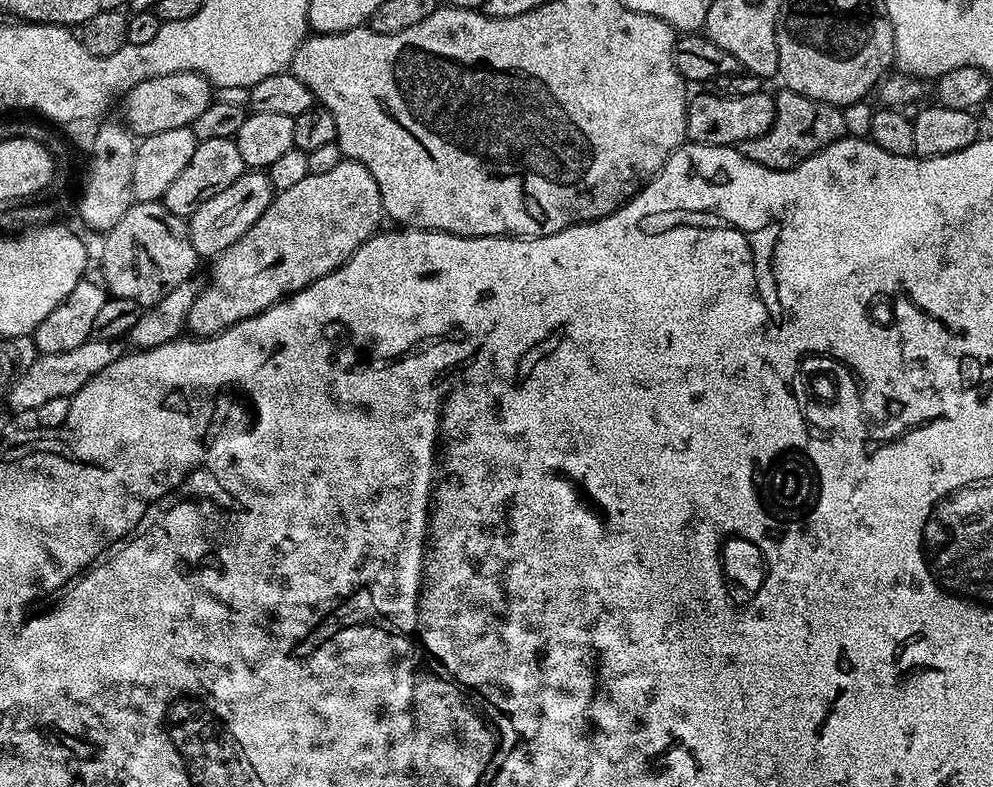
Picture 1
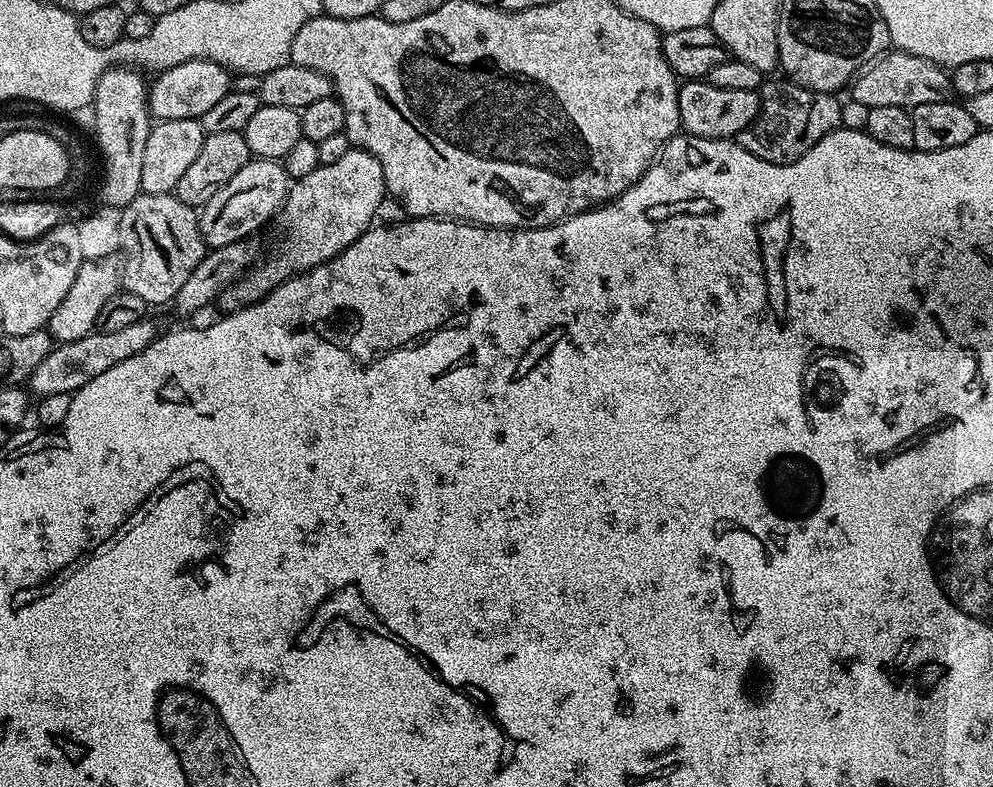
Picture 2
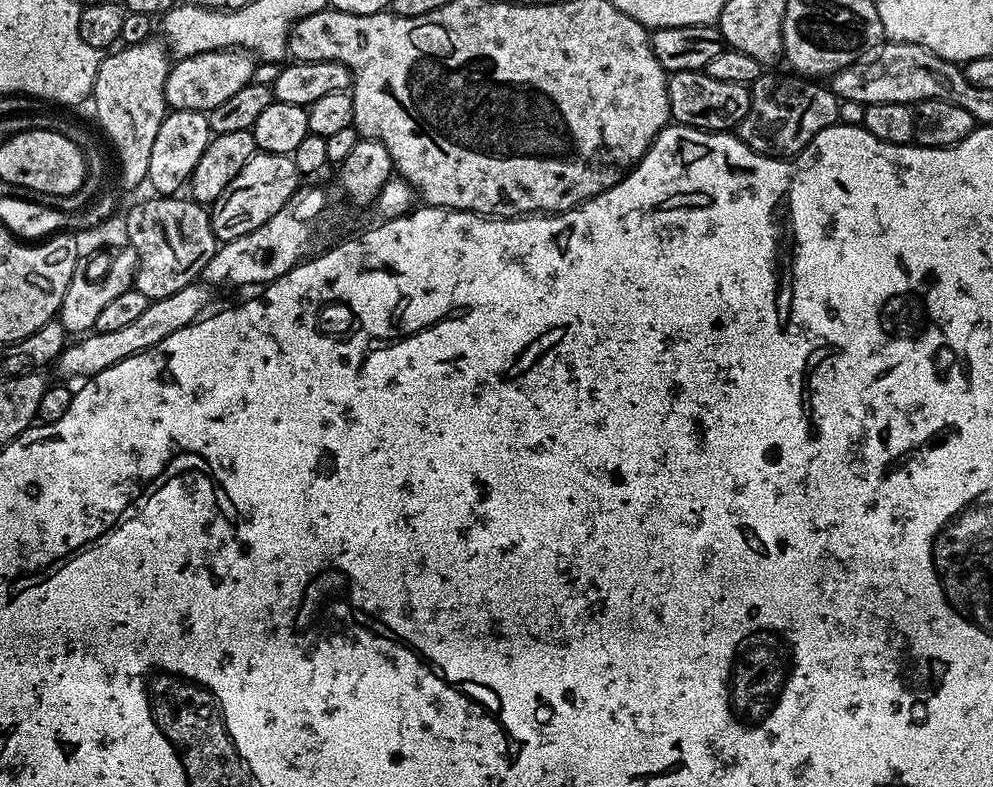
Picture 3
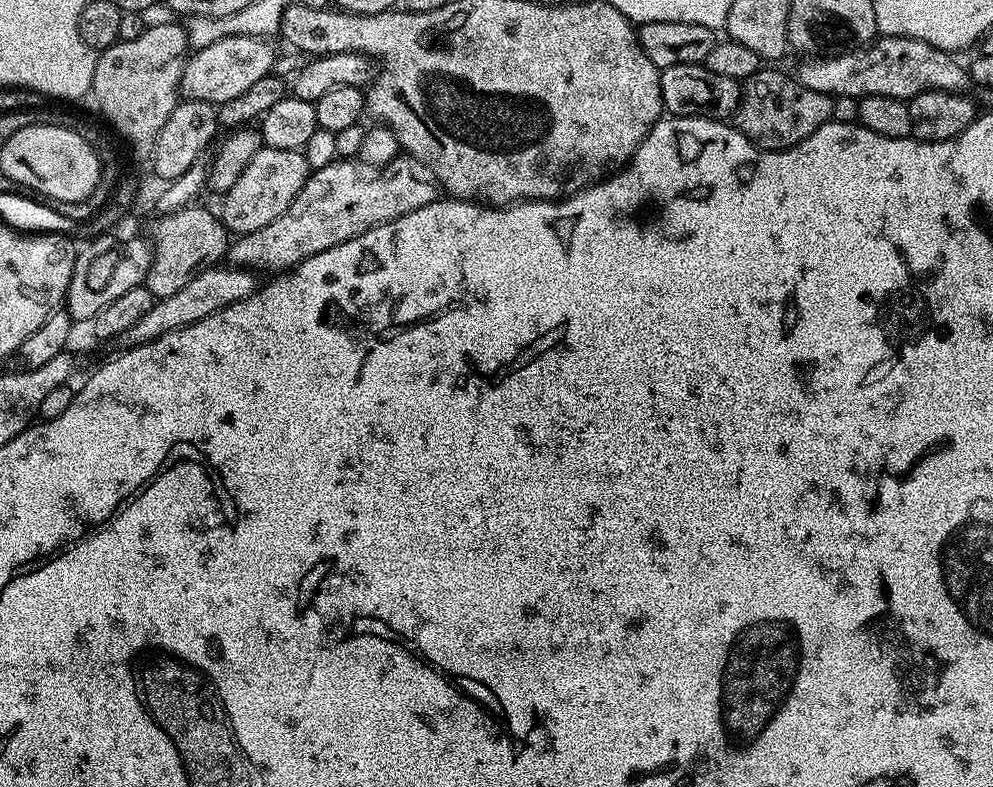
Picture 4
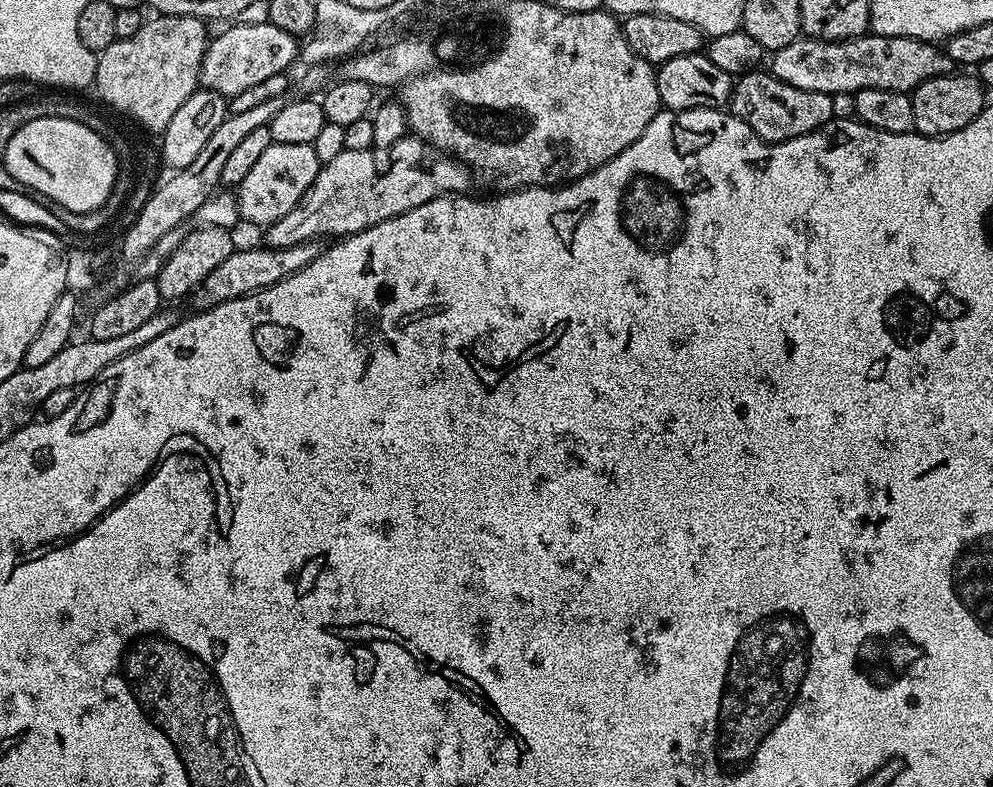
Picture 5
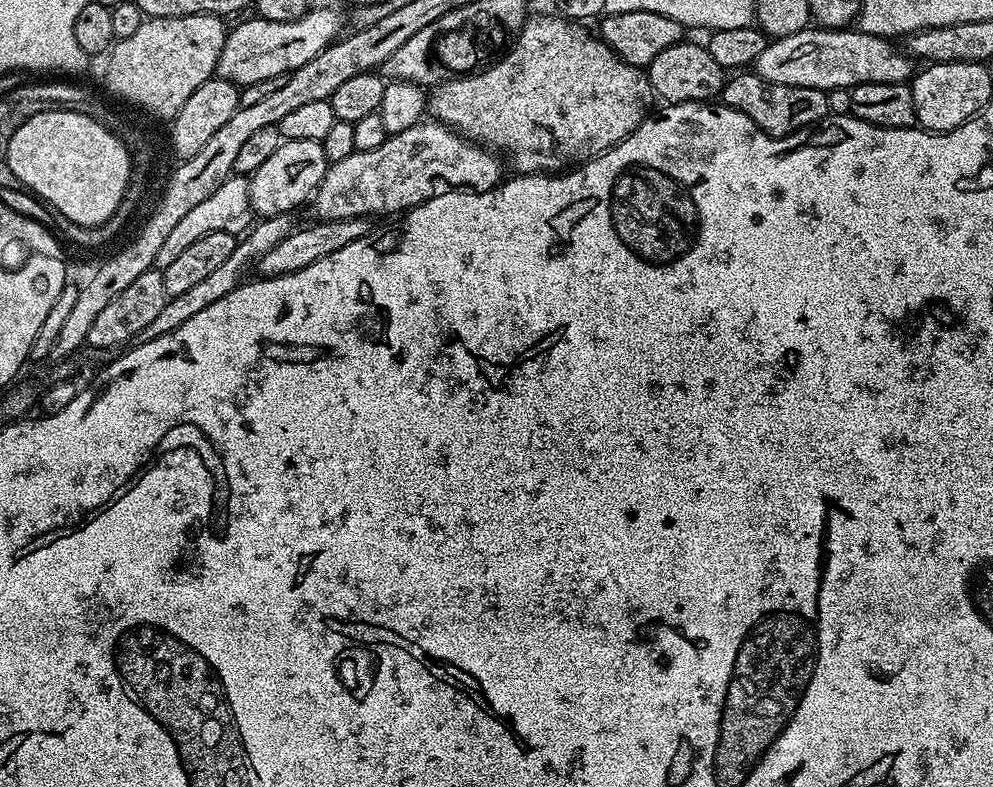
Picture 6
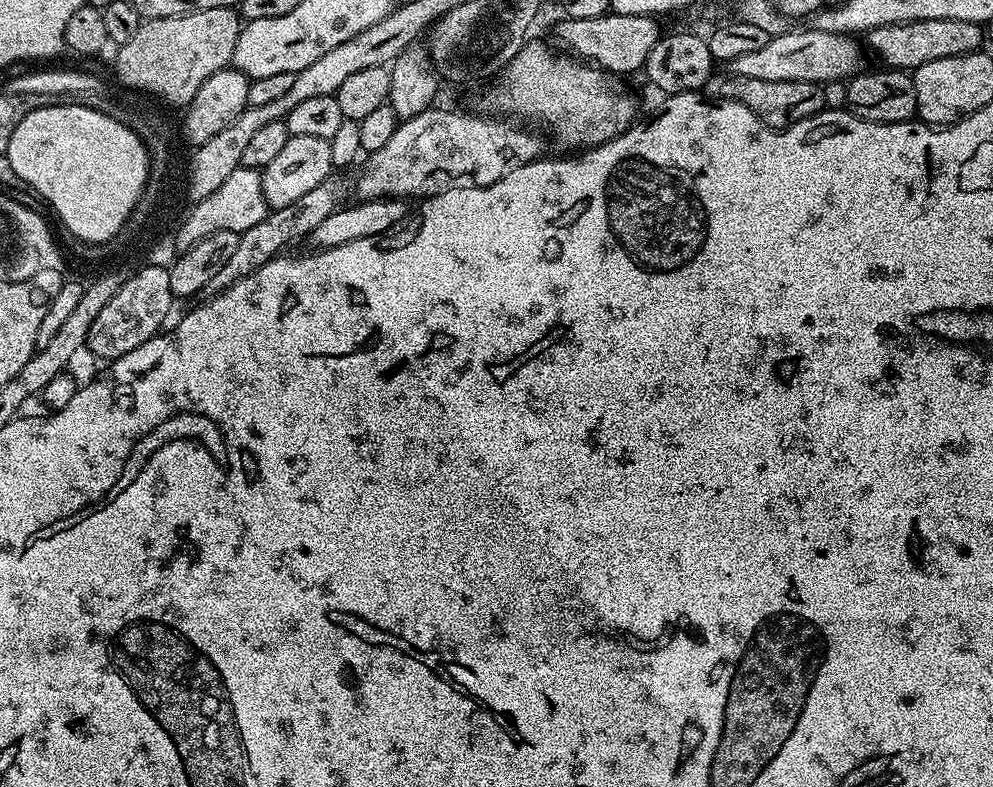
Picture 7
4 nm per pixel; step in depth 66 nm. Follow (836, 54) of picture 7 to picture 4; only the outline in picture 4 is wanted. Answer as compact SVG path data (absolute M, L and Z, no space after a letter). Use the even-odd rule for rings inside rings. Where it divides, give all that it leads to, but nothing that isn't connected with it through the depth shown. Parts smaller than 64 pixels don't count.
M881 35L872 43L865 44L863 48L855 48L852 52L801 59L800 69L794 72L794 76L802 86L825 92L833 98L886 94L890 98L909 101L926 90L971 93L974 85L968 69L956 59L952 52L930 46L930 42L922 42L909 36Z

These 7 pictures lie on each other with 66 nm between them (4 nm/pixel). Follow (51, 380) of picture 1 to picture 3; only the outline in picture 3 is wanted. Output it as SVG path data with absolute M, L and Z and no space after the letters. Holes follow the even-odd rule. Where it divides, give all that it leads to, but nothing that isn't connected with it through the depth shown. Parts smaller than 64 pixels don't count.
M193 282L182 286L178 294L170 294L170 298L158 298L146 306L146 311L139 316L130 326L119 328L119 330L106 330L105 332L93 331L91 334L84 334L80 340L69 343L64 351L56 359L54 371L57 377L80 376L87 378L138 354L142 350L150 350L150 346L158 346L162 338L170 338L174 330L182 330L182 326L193 324L201 319L209 311L208 303L212 300L213 289L203 282Z

